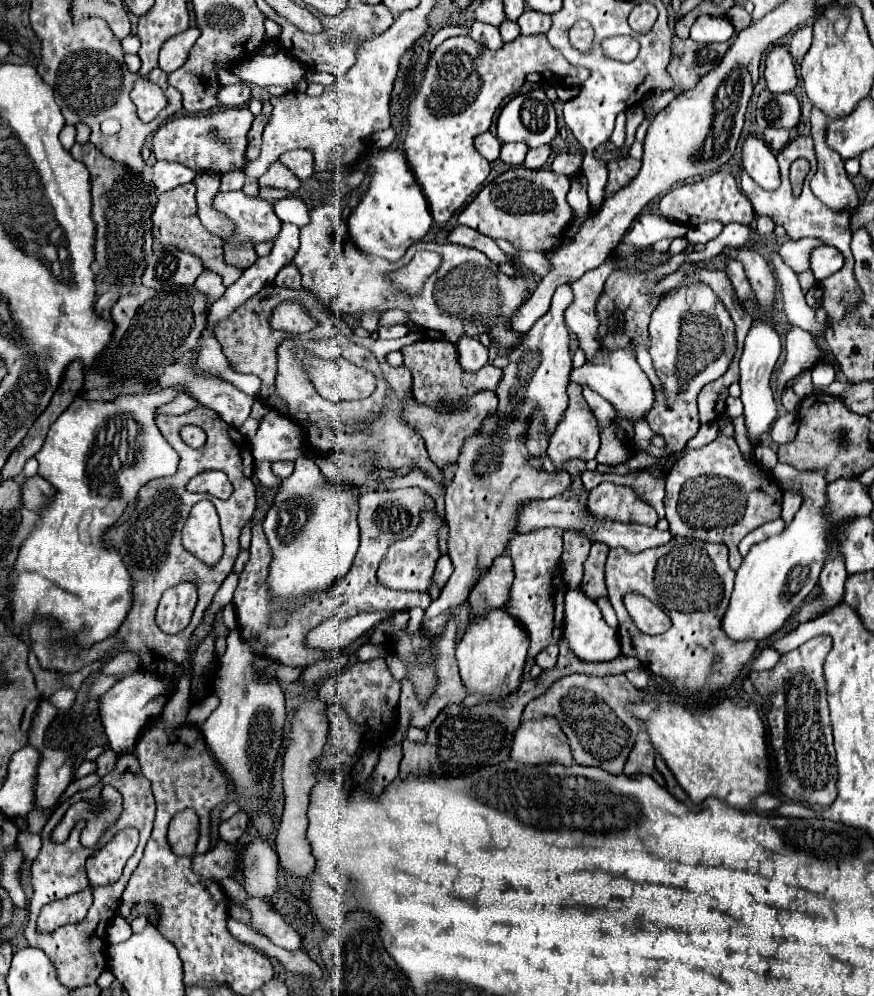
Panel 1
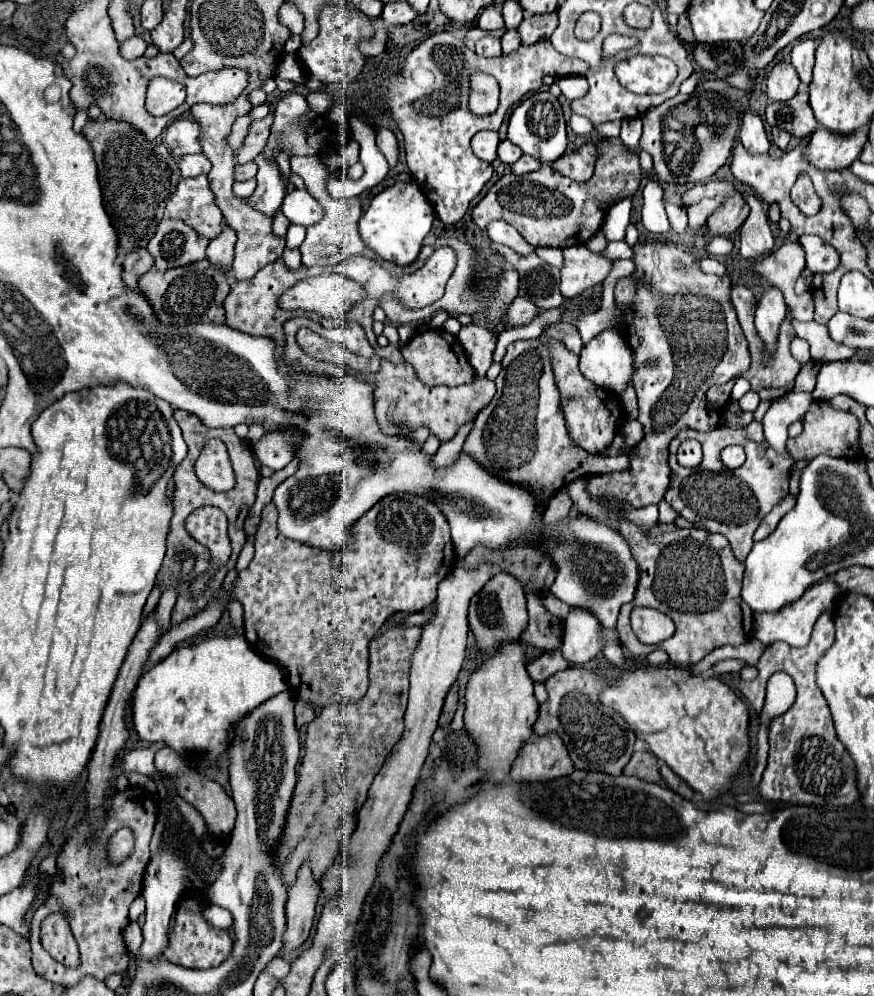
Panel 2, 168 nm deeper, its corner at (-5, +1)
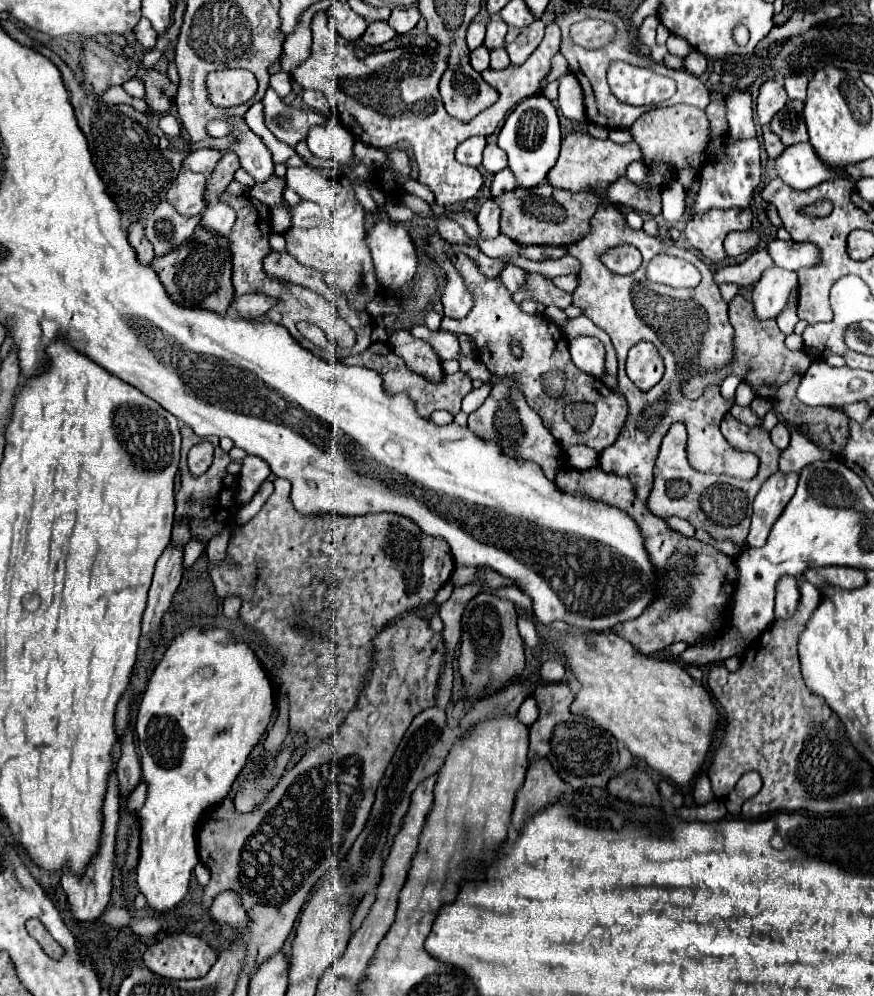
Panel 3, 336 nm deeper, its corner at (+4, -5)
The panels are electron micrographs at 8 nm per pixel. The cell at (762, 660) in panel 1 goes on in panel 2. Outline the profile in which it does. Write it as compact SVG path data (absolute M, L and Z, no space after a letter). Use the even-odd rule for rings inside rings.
M723 660L723 662L717 662L717 666L713 666L713 672L715 674L739 672L743 666L745 666L745 662L741 662L741 660Z

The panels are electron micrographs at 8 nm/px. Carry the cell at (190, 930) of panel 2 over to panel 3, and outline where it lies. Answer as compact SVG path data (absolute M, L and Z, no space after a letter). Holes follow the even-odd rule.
M174 932L152 944L144 956L144 964L172 980L188 980L204 976L216 962L216 950L198 934Z

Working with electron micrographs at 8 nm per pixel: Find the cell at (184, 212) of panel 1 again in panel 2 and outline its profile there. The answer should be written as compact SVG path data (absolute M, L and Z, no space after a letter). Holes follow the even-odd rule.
M207 174L181 180L177 192L167 202L167 212L173 218L185 220L185 224L195 228L201 236L213 238L221 232L223 216L219 216Z

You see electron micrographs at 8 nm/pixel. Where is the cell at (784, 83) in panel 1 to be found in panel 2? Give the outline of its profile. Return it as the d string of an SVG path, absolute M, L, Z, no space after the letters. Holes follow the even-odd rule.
M777 62L773 66L773 70L767 76L767 96L773 102L783 102L789 100L797 94L799 88L799 80L797 80L797 72L789 62Z

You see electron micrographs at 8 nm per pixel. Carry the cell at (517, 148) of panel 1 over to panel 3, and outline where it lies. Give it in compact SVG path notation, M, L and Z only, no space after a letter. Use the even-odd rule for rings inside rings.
M488 144L486 150L484 150L482 166L484 166L488 172L498 172L500 168L506 168L506 166L508 166L508 158L506 158L504 150L498 148L498 144Z

